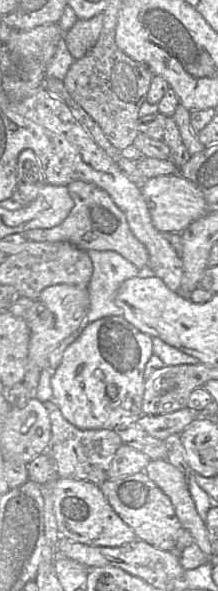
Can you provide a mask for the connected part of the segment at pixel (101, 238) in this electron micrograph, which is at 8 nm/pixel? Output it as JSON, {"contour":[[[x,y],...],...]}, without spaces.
{"contour":[[[80,180],[69,183],[67,189],[74,205],[61,224],[18,234],[24,234],[27,241],[68,242],[85,251],[115,251],[142,272],[148,272],[148,251],[133,235],[124,213],[115,205],[109,194],[92,183]]]}

